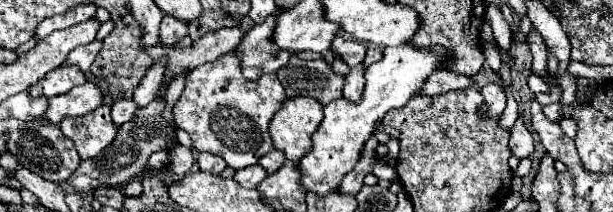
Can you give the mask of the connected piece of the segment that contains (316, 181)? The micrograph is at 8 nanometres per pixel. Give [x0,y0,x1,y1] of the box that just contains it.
[300,46,454,196]

